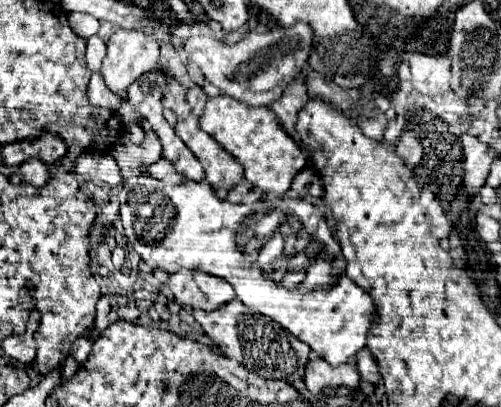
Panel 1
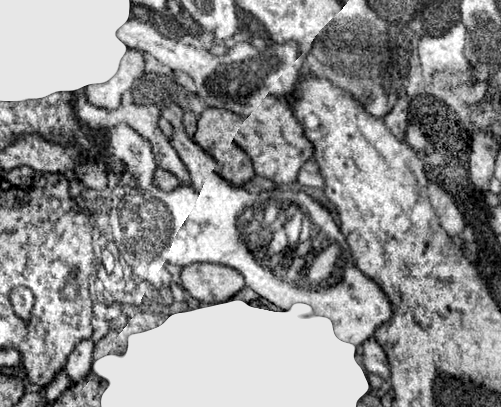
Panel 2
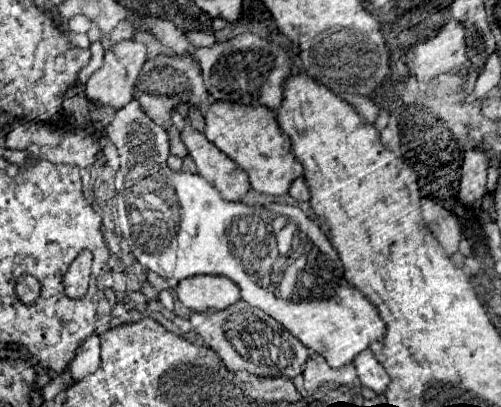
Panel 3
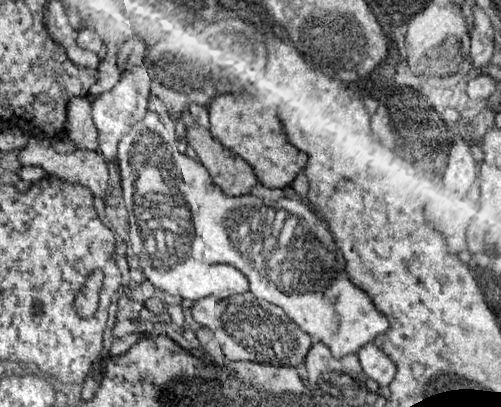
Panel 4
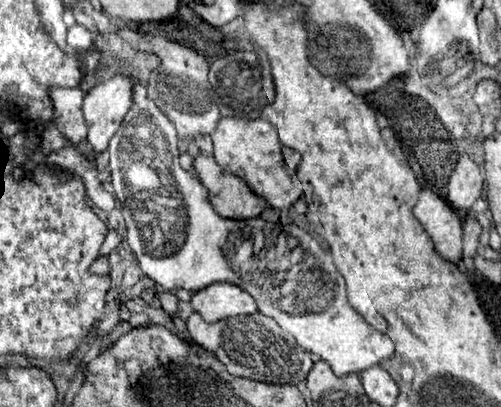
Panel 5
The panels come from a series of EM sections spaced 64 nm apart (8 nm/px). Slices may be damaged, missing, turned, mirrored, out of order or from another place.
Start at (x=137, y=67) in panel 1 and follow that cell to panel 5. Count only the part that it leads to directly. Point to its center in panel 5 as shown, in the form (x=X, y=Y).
(x=104, y=107)

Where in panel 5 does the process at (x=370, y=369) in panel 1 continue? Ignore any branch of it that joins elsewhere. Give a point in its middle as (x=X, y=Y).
(x=380, y=388)

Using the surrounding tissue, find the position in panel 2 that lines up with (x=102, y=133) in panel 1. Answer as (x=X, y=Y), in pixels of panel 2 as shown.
(x=95, y=144)

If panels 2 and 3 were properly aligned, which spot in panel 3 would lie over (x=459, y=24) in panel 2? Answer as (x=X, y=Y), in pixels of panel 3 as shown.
(x=452, y=35)

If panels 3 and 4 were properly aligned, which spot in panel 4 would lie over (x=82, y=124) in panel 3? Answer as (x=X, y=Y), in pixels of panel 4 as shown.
(x=93, y=143)

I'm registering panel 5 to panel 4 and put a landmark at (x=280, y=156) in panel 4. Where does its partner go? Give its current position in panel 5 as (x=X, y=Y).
(x=281, y=177)

